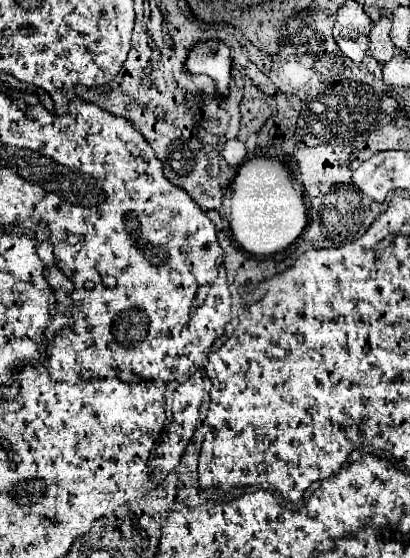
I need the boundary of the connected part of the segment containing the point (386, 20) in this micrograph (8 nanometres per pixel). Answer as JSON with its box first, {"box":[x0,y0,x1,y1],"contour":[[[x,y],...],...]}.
{"box":[368,16,394,64],"contour":[[[384,16],[382,20],[374,22],[372,30],[370,30],[370,42],[368,42],[368,54],[372,58],[376,58],[380,64],[388,62],[394,54],[394,44],[390,40],[390,26],[392,26],[392,18]]]}

